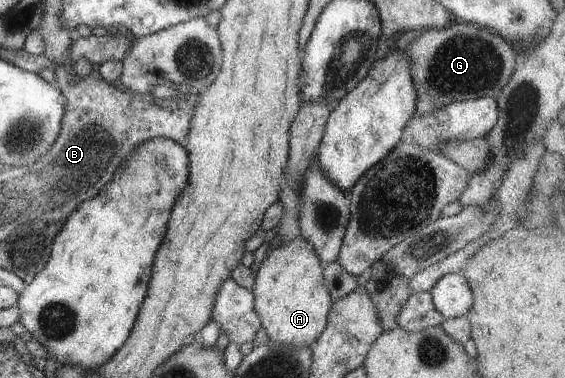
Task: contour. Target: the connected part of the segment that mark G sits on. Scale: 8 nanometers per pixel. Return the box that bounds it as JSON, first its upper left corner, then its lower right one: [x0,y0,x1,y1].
[404,21,516,116]

